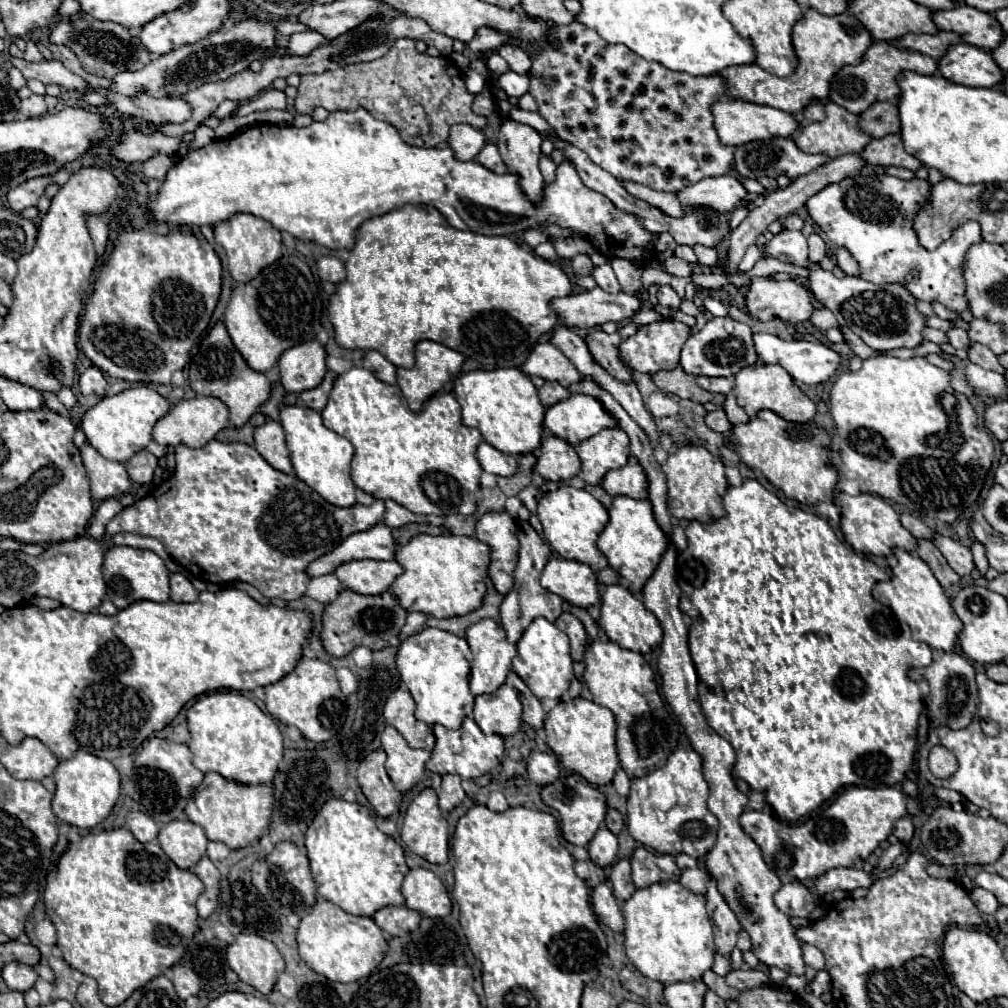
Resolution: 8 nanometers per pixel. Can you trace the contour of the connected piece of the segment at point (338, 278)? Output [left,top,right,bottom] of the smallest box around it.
[318,257,346,285]

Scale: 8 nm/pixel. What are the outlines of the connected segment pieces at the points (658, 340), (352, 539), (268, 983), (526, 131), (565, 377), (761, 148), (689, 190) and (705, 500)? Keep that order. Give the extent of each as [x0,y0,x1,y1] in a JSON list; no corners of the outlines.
[[620,321,692,373],[308,523,396,577],[226,933,284,995],[498,121,544,201],[522,341,582,387],[734,137,828,179],[678,175,746,213],[662,445,728,523]]

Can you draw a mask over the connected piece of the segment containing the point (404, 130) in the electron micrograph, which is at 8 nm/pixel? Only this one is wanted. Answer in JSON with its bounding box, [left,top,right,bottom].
[294,37,486,147]

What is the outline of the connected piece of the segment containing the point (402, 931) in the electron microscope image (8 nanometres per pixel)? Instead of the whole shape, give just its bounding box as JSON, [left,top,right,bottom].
[374,905,420,935]

